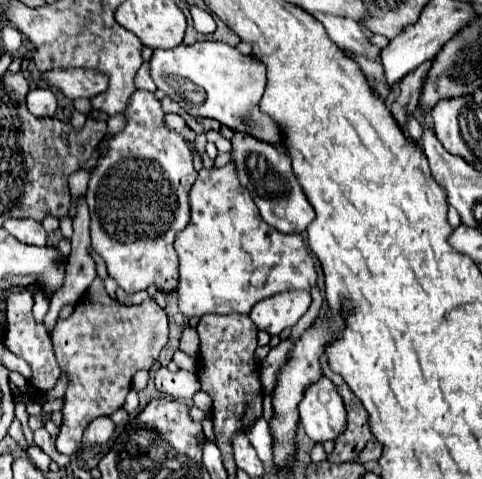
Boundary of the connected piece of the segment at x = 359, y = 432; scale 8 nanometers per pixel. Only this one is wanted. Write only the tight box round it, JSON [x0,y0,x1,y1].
[329,387,373,463]

